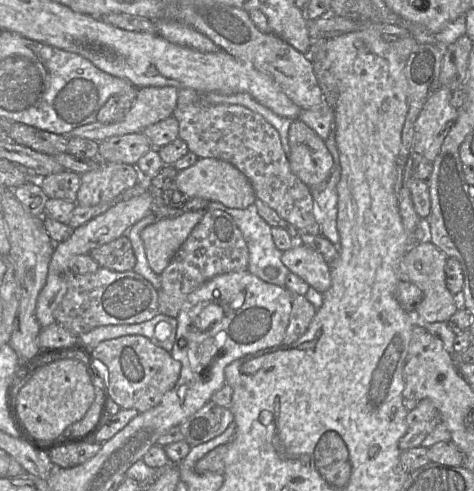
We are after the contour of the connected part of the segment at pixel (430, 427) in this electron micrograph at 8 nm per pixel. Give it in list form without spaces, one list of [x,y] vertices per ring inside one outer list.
[[[422,399],[406,416],[407,431],[398,443],[400,451],[421,446],[422,441],[442,422],[441,414],[429,399]]]

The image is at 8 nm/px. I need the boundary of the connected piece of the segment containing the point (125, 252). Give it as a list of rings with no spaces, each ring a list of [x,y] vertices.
[[[126,236],[103,244],[89,254],[99,267],[117,272],[132,271],[136,264],[132,244]]]

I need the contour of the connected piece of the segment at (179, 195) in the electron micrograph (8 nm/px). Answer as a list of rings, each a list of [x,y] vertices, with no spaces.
[[[163,165],[148,181],[148,192],[153,198],[151,213],[158,219],[178,217],[186,212],[207,210],[209,201],[203,198],[188,198],[175,185],[178,171],[174,165]]]

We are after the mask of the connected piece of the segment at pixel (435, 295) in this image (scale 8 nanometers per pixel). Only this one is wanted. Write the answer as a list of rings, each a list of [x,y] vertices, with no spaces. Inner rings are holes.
[[[424,240],[409,248],[399,267],[400,282],[411,282],[423,291],[423,299],[416,308],[423,322],[448,322],[458,310],[457,296],[453,295],[446,285],[445,266],[447,256],[431,241]]]

